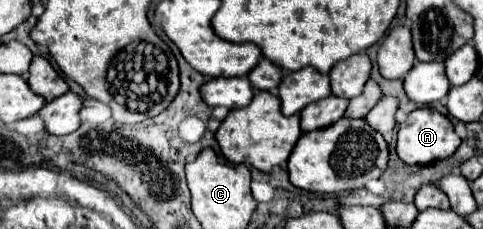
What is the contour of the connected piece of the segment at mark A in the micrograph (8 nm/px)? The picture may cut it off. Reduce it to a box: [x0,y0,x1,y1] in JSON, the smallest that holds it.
[397,107,461,165]

